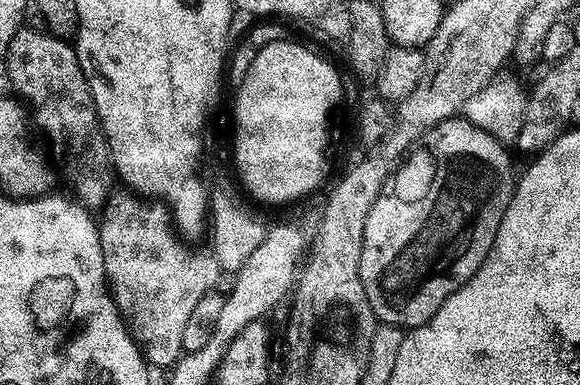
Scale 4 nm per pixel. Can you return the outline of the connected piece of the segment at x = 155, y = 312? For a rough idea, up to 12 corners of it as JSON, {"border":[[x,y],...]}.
{"border":[[109,193],[105,279],[154,369],[223,276],[164,203]]}

